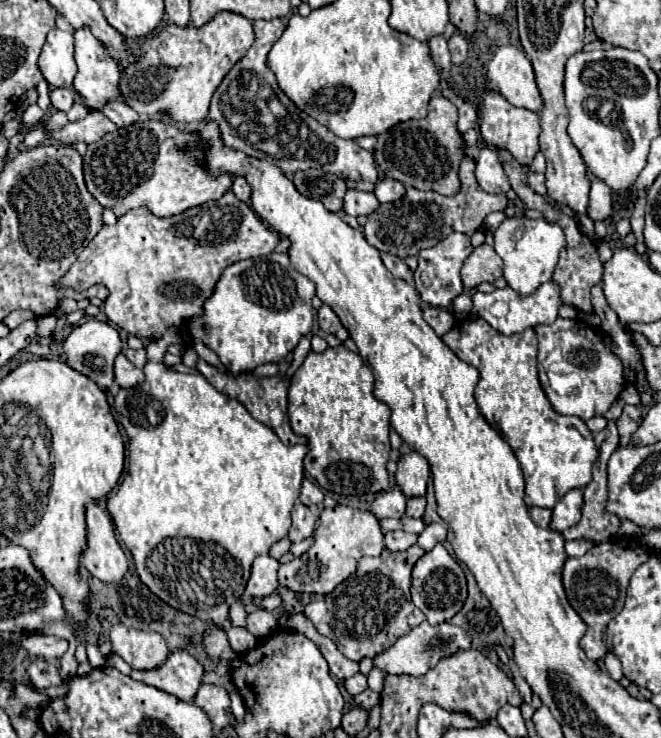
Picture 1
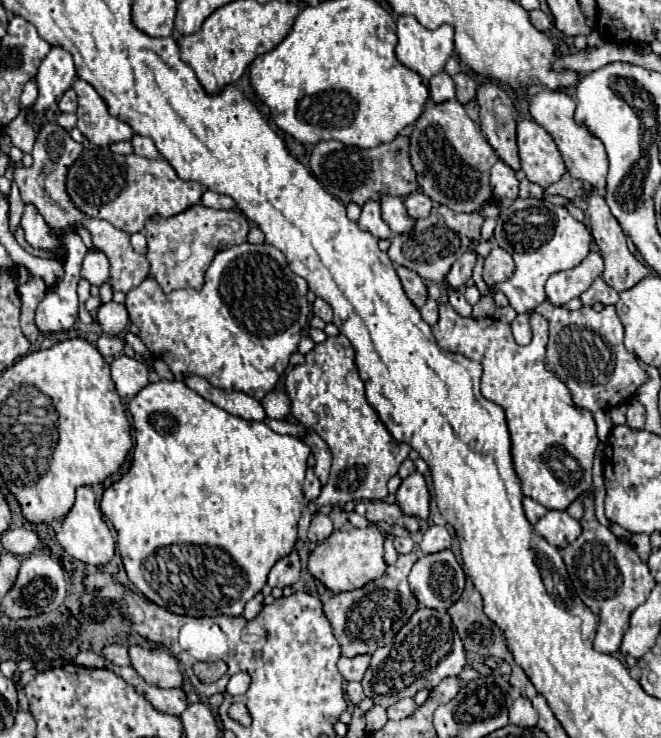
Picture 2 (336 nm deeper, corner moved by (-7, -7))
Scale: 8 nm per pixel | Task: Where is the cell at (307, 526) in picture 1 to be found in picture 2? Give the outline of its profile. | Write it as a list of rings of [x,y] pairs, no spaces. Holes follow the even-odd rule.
[[[319,512],[319,514],[311,520],[311,526],[309,526],[309,540],[311,540],[311,542],[323,542],[325,538],[329,538],[331,532],[333,532],[333,524],[331,524],[329,516]]]

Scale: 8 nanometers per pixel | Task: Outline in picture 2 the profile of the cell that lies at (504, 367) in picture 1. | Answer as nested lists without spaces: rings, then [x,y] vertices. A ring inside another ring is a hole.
[[[443,302],[439,304],[439,322],[433,326],[433,336],[443,350],[463,354],[483,366],[481,394],[505,410],[509,436],[511,436],[513,468],[517,478],[521,480],[523,494],[527,498],[533,498],[547,510],[565,510],[575,498],[579,498],[585,490],[591,488],[591,464],[593,464],[593,454],[599,444],[599,438],[597,438],[593,414],[575,406],[569,388],[553,372],[545,368],[547,320],[537,312],[531,312],[529,324],[533,330],[533,340],[527,346],[519,346],[513,340],[509,324],[503,324],[501,320],[495,318],[483,318],[483,320],[463,318],[451,308],[451,304]]]

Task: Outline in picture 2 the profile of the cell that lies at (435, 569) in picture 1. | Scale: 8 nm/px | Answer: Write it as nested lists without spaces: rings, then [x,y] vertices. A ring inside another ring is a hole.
[[[451,550],[421,556],[409,574],[415,598],[427,608],[449,608],[465,588],[465,574]]]

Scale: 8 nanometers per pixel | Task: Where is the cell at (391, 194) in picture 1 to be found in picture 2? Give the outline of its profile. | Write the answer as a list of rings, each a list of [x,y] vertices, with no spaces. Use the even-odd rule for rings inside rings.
[[[417,190],[405,198],[405,208],[413,218],[427,218],[433,208],[433,202],[421,190]]]

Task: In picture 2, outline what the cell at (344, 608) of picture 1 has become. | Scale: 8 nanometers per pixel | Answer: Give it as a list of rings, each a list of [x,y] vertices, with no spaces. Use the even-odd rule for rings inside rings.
[[[413,552],[403,554],[393,566],[387,566],[387,572],[381,578],[369,582],[359,590],[335,594],[327,604],[323,604],[323,612],[333,626],[343,656],[373,654],[379,646],[389,644],[401,630],[401,626],[411,618],[411,614],[417,610],[417,598],[407,584],[407,576],[415,560],[417,556]]]

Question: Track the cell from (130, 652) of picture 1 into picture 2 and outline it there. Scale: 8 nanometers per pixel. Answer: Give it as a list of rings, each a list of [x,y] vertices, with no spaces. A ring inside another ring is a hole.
[[[131,646],[129,656],[131,666],[147,684],[157,688],[181,688],[183,674],[179,670],[179,662],[165,648]]]

